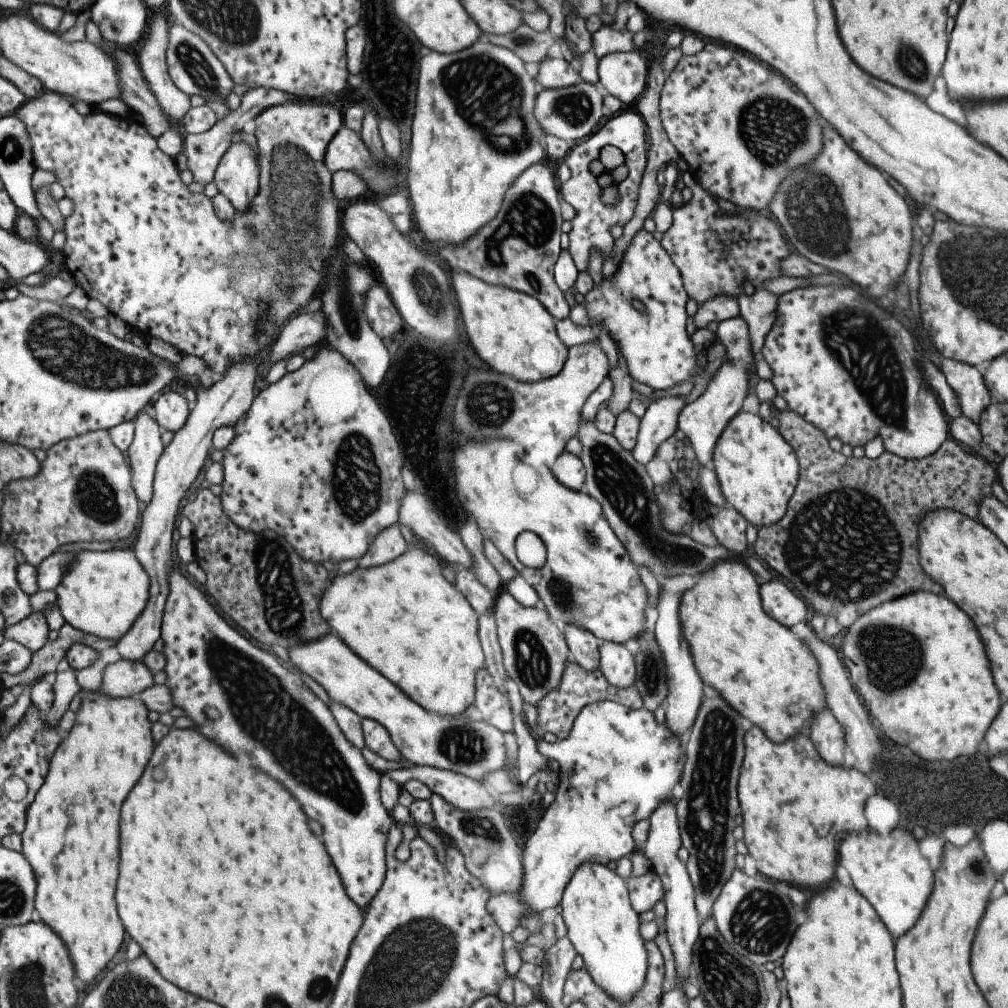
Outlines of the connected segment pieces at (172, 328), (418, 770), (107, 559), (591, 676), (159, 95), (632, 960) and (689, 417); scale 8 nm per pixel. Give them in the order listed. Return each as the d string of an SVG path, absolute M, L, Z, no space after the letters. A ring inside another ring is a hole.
M41 91L41 94L33 100L26 100L13 113L25 126L29 142L31 142L31 156L33 166L47 170L55 176L55 183L63 188L64 196L73 202L73 212L64 219L65 240L60 251L64 268L70 274L75 284L85 290L89 298L98 300L107 308L110 314L114 314L128 324L131 330L143 336L145 340L159 338L167 344L171 344L175 350L183 355L191 354L201 358L213 372L219 376L235 362L243 358L259 356L261 350L269 349L271 340L277 338L279 326L299 312L305 304L313 299L318 293L317 288L323 282L325 264L329 258L333 258L335 248L339 244L339 204L331 194L331 174L323 164L323 152L325 146L335 133L343 127L343 116L339 110L327 104L316 104L315 102L286 102L270 106L262 110L255 118L254 136L257 146L258 162L258 189L257 196L251 200L249 208L245 212L234 212L233 222L221 222L216 220L215 212L212 211L210 199L203 193L191 193L187 185L181 182L179 171L175 167L173 158L165 155L155 140L149 136L145 127L135 117L113 118L93 109L87 116L82 116L73 108L71 101L60 94ZM259 304L267 304L267 310L261 310Z
M409 764L403 770L385 770L382 774L400 787L409 779L419 780L433 794L439 794L449 806L459 810L491 809L493 804L493 795L489 789L457 772Z
M129 549L81 550L61 582L53 588L61 618L85 634L117 640L131 628L149 598L149 578Z
M572 659L567 660L565 666L563 666L563 674L561 674L561 680L559 680L557 690L553 690L547 696L543 696L537 702L537 706L535 706L537 713L535 728L539 732L543 732L543 734L554 734L558 740L567 738L569 732L571 732L573 720L581 712L581 708L599 701L613 701L621 704L621 706L631 708L631 710L639 710L642 707L641 696L634 686L623 688L623 690L621 688L615 688L615 686L611 686L605 680L599 668L595 668L593 672L589 672L589 670L583 670Z
M155 14L153 20L149 22L147 26L147 36L143 40L143 44L139 47L139 59L138 67L141 71L141 76L145 81L145 84L149 86L149 92L151 96L157 100L157 108L163 110L167 114L167 118L171 120L173 125L180 125L181 118L189 110L189 97L183 94L169 78L169 67L166 65L166 53L169 49L169 28L170 28L170 18L163 14Z
M581 864L573 872L573 876L559 896L559 906L561 906L562 921L567 930L567 940L571 942L575 954L583 960L582 966L591 976L593 984L601 988L605 995L613 998L617 1004L627 1004L645 982L647 952L643 948L643 939L639 936L638 914L635 914L629 904L624 879L603 864Z
M738 314L718 322L715 333L717 341L724 348L725 358L720 362L701 395L692 398L692 402L687 403L677 416L678 433L691 440L700 466L709 467L712 466L711 456L717 437L723 432L729 420L739 412L743 398L749 394L749 390L755 384L749 382L751 368L753 368L753 376L756 377L755 360L749 348L749 332L743 317Z

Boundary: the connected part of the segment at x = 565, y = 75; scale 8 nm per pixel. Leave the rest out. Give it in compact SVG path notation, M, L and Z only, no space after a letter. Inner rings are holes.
M545 58L543 62L538 64L537 68L537 82L538 85L541 85L542 88L559 88L559 87L568 87L574 85L577 77L579 76L579 71L573 70L572 66L565 62L563 59L559 58Z

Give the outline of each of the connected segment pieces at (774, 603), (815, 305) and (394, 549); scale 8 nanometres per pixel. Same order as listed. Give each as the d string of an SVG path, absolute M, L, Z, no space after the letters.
M769 577L758 585L759 600L765 614L777 624L790 628L807 618L805 602L795 596L779 577Z
M813 285L810 288L796 288L792 291L784 292L777 298L777 306L775 306L775 320L765 335L763 346L760 348L761 356L771 369L770 382L776 390L776 394L785 400L786 405L791 412L795 412L797 416L801 416L811 426L815 426L817 430L821 430L825 438L837 438L843 444L849 446L862 446L867 444L873 438L881 438L883 450L901 458L923 458L933 454L936 448L945 443L949 435L947 422L943 418L942 405L937 402L937 396L927 382L921 378L919 372L919 364L917 364L917 350L915 350L915 342L913 336L901 326L901 322L897 322L897 318L893 318L891 314L887 314L885 310L881 310L877 304L873 304L869 298L865 298L863 294L859 294L853 288L843 288L843 286L825 286Z
M391 524L385 530L381 530L381 534L369 546L369 552L365 552L365 556L359 558L357 566L359 568L373 568L373 566L387 564L397 556L401 556L408 547L409 545L405 544L399 532L399 524Z

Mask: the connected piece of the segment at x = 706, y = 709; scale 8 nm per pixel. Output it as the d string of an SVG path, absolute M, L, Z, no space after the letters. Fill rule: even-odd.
M706 690L689 730L681 762L676 765L681 766L682 775L673 793L677 798L675 812L681 844L688 852L685 870L693 886L698 922L703 924L703 920L712 916L713 902L735 866L736 840L731 831L736 826L735 814L740 814L735 786L743 758L743 734L749 726L741 722L739 714L721 696L713 696L712 691Z

